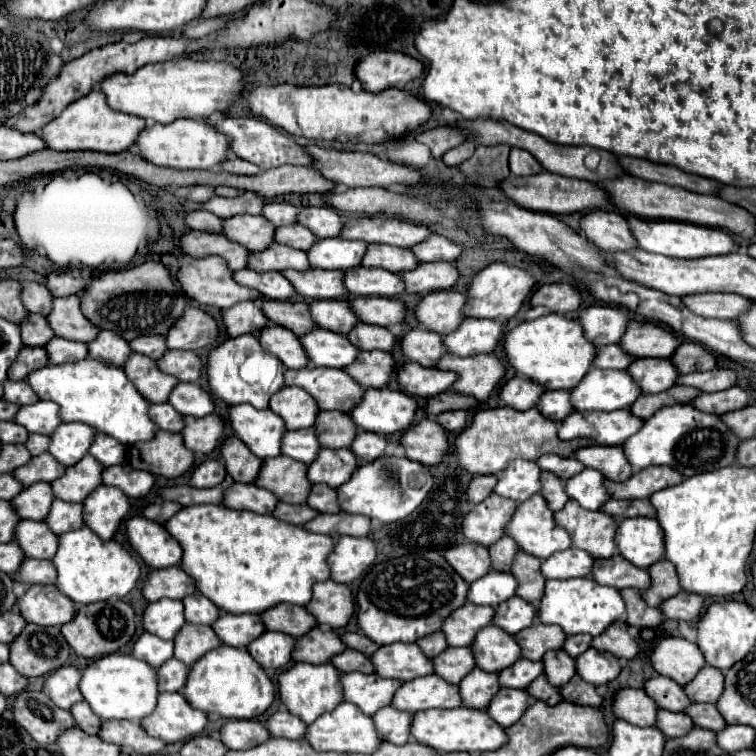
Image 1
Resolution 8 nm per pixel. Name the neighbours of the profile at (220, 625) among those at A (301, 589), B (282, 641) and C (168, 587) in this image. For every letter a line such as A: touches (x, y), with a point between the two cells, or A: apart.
A: touches (239, 613)
B: touches (254, 639)
C: apart

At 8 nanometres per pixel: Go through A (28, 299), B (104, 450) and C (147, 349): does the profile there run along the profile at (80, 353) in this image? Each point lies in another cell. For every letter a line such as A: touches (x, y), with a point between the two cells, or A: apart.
A: apart
B: apart
C: apart

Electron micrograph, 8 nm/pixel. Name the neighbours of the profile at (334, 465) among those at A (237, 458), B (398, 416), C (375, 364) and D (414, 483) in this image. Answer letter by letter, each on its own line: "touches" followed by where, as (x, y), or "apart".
A: apart
B: apart
C: apart
D: touches (349, 478)

